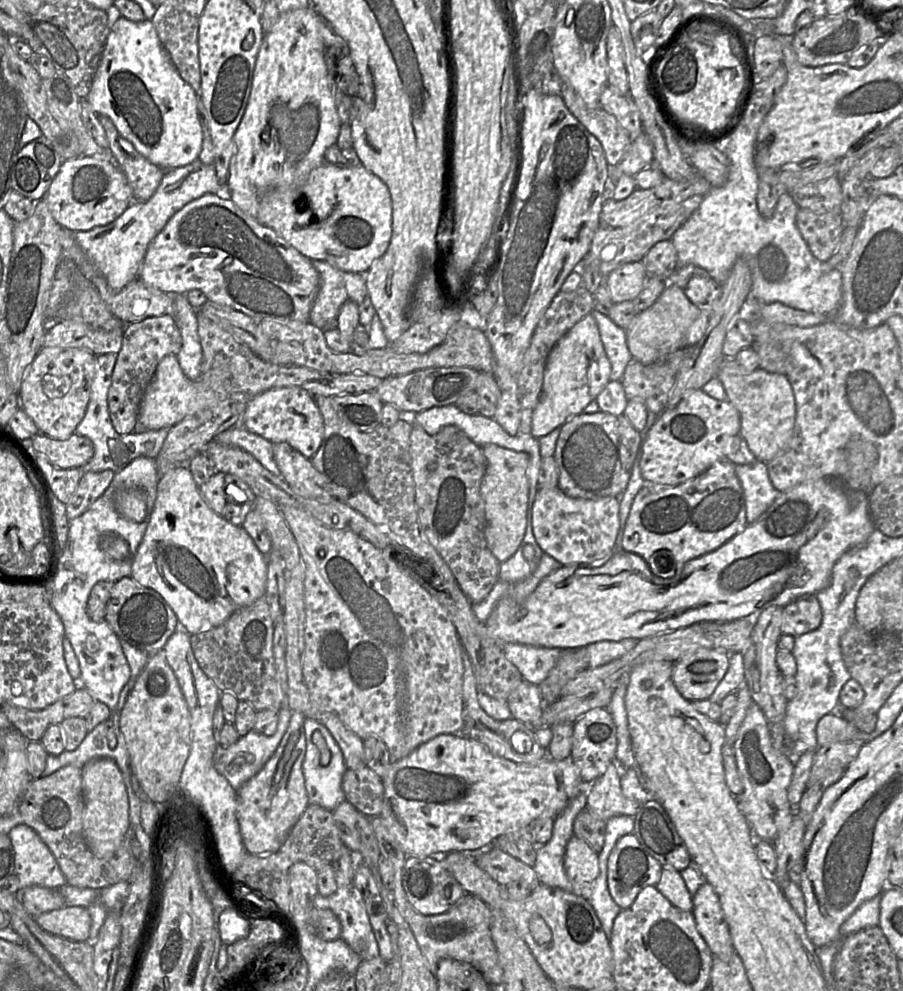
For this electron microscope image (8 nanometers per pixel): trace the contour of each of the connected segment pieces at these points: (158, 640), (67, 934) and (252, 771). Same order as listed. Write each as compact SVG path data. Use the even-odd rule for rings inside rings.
M131 576L114 583L106 604L104 621L121 640L149 654L161 651L171 635L177 629L182 630L175 612L161 594L141 585Z
M65 906L33 918L50 934L76 942L89 939L91 916L88 907Z
M287 705L281 708L278 715L277 730L272 736L263 735L254 729L242 736L235 744L217 748L214 756L214 766L236 790L256 776L272 757L288 730L292 713L293 711Z

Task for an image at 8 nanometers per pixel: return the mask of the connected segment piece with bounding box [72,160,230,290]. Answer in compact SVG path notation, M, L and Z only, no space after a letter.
M196 160L186 166L166 170L161 183L148 200L134 200L113 222L72 233L93 270L106 280L111 289L119 290L137 277L150 243L168 220L190 201L209 193L223 199L230 197L226 184L218 179L213 164L206 165Z

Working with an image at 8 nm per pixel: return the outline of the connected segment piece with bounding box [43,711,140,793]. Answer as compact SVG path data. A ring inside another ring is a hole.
M116 711L108 720L89 731L75 750L65 750L59 755L48 754L43 776L51 775L67 765L82 768L96 758L115 760L124 775L126 783L131 781L134 792L138 793L140 783L138 785L136 775L132 770L127 743L120 730L120 711Z

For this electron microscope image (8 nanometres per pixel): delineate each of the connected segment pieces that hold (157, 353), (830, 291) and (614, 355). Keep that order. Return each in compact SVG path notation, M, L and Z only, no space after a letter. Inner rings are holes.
M171 314L145 318L125 325L122 345L117 353L112 382L108 392L108 409L114 429L119 434L133 433L138 409L159 362L169 354L177 354L182 345L181 332Z
M729 163L729 171L725 183L720 187L712 188L699 207L671 237L670 241L677 253L677 268L694 265L704 269L718 283L723 283L738 258L756 255L762 247L773 245L782 252L787 261L785 274L779 281L771 282L761 273L751 272L752 283L749 296L765 303L780 302L793 309L831 315L839 308L842 302L840 269L837 268L828 272L823 271L823 262L813 256L796 226L796 214L799 208L788 192L784 191L779 196L773 215L770 218L764 218L760 215L757 208L758 189L759 175L756 165L754 165L754 173L750 174L749 177L739 175L733 178Z
M595 310L591 314L596 320L601 341L611 363L610 381L620 380L626 366L633 359L627 346L626 330L617 326L609 316Z

